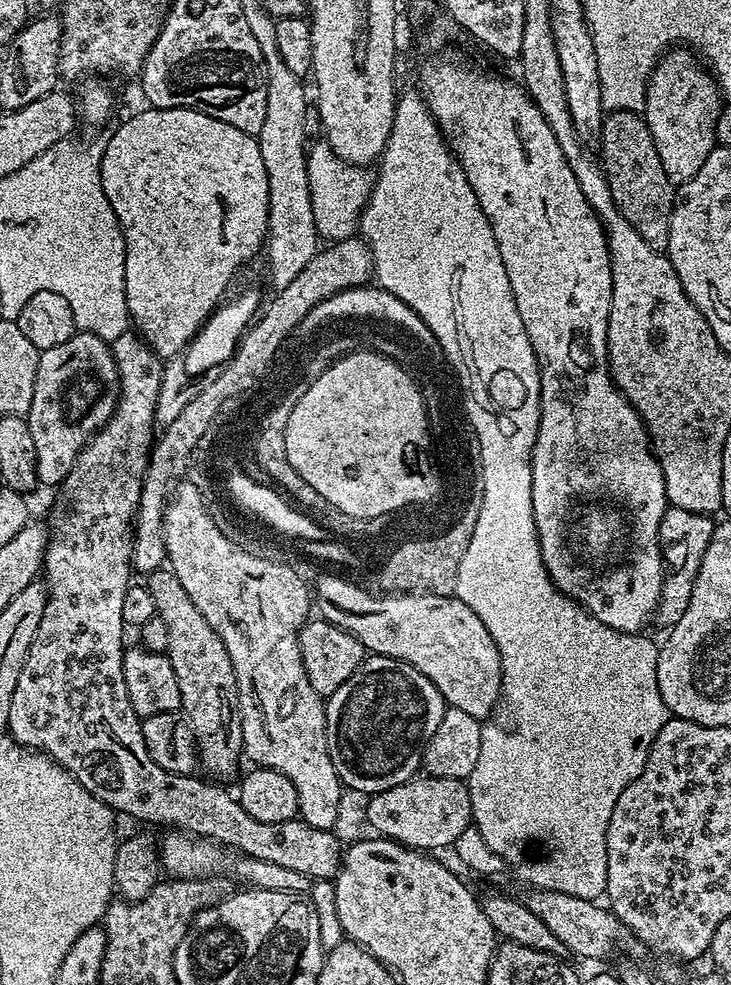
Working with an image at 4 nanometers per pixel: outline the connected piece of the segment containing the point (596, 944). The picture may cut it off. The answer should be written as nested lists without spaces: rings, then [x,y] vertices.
[[[541,888],[529,893],[526,897],[528,909],[538,914],[538,918],[542,918],[546,926],[550,926],[554,938],[558,938],[560,944],[576,956],[585,956],[588,960],[604,960],[607,956],[614,955],[619,948],[633,943],[632,931],[607,907],[599,908],[599,903]]]

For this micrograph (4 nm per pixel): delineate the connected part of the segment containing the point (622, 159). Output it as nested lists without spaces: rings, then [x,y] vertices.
[[[609,111],[600,125],[599,144],[598,160],[610,182],[610,194],[614,194],[614,202],[622,218],[634,226],[650,250],[667,253],[676,192],[666,170],[662,170],[662,158],[658,158],[654,138],[643,115],[638,112]]]

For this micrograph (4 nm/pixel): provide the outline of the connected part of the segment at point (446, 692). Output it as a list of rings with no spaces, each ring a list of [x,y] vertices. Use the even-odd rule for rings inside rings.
[[[324,576],[317,584],[314,584],[314,604],[320,607],[319,615],[332,624],[337,624],[342,630],[349,632],[362,646],[372,654],[377,656],[389,656],[395,660],[405,660],[410,666],[414,666],[442,694],[445,705],[458,710],[466,710],[474,719],[481,722],[487,721],[488,716],[495,710],[496,704],[501,703],[502,689],[504,687],[504,671],[502,662],[498,654],[498,646],[494,638],[490,638],[490,630],[466,606],[466,602],[457,600],[455,595],[451,596],[418,596],[415,594],[379,594],[372,600],[372,608],[365,612],[347,612],[344,607],[348,600],[364,600],[368,592],[364,588],[359,588],[356,584],[351,584],[348,580],[343,580],[340,576]]]

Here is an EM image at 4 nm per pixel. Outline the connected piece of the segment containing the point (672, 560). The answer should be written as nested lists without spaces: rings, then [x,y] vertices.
[[[669,507],[660,523],[660,555],[664,558],[666,571],[660,600],[656,603],[655,623],[671,626],[686,614],[686,606],[690,600],[694,578],[698,574],[698,566],[702,562],[702,554],[706,554],[706,546],[710,544],[710,534],[714,527],[711,515]]]

